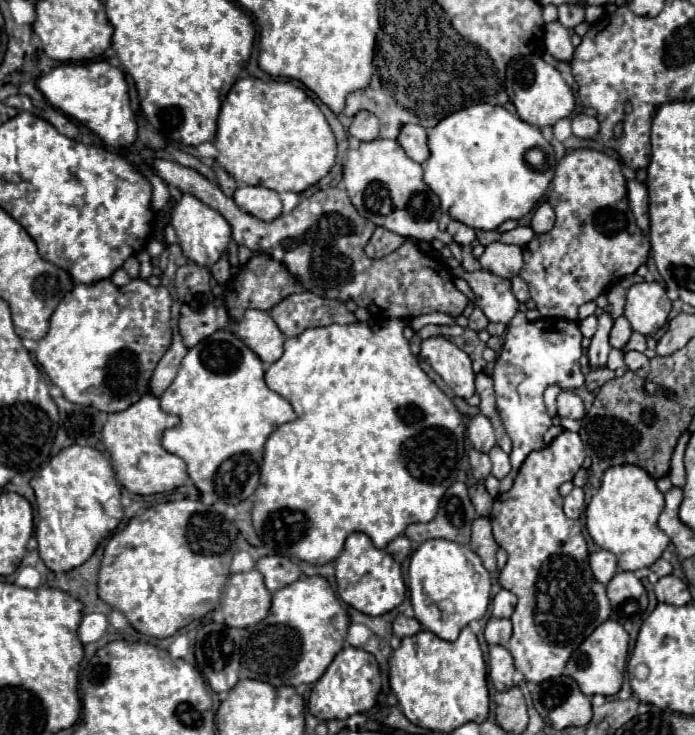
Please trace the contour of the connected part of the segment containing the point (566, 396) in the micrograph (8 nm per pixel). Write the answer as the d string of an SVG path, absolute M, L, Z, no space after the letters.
M561 392L557 398L557 410L559 410L559 416L567 416L575 420L581 420L585 416L583 400L575 392Z

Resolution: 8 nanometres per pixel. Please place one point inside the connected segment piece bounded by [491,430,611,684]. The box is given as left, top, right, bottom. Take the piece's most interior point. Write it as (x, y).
(560, 603)

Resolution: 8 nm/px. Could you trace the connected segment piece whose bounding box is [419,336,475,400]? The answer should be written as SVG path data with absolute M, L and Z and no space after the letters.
M437 336L427 338L421 344L421 360L429 362L429 366L451 386L455 396L471 398L475 394L475 372L471 368L469 356L457 348L451 340Z

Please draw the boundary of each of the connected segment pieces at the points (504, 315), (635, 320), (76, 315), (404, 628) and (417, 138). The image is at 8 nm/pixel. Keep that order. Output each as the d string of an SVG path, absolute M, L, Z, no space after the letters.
M454 257L447 260L447 265L454 276L467 280L471 290L475 292L475 302L481 306L481 310L485 312L485 316L491 322L507 324L517 314L519 302L511 292L509 280L503 280L491 272L485 272L485 270L465 272Z
M643 281L628 290L623 314L635 332L655 334L667 322L669 312L671 300L658 282Z
M141 278L131 280L125 286L115 286L111 280L77 284L53 312L47 336L37 342L35 358L51 382L59 386L63 396L73 404L93 406L103 412L121 412L135 404L149 390L151 374L171 344L171 302L173 300L165 286L153 288Z
M399 614L393 622L393 632L395 636L399 638L405 638L405 636L413 636L421 630L421 624L415 620L415 618L407 618L405 614Z
M405 124L399 132L397 142L403 146L409 158L423 164L429 158L429 146L427 146L427 130L419 124Z

